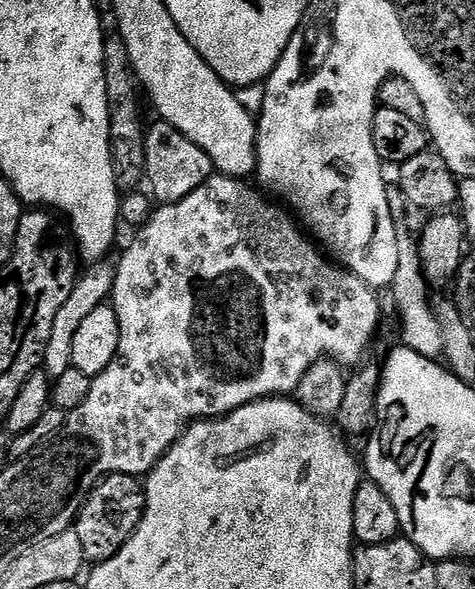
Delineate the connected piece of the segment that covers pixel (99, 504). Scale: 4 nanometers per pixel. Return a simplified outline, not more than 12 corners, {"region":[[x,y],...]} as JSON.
{"region":[[114,472],[75,521],[83,554],[115,558],[145,513],[135,476]]}

